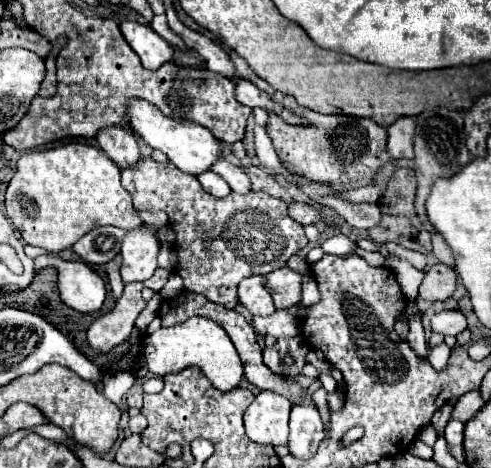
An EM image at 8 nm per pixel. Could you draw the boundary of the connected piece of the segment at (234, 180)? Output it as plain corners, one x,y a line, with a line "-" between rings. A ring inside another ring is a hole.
218,160
214,166
212,166
212,172
218,172
234,192
250,192
252,190
252,182
250,182
250,176
240,168
240,166
234,166
232,162
228,160

